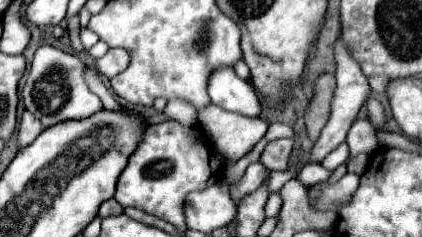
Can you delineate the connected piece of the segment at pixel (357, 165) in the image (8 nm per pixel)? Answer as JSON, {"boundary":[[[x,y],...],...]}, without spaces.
{"boundary":[[[359,154],[359,156],[355,156],[355,158],[349,158],[349,162],[347,162],[347,170],[349,170],[349,172],[355,172],[355,174],[361,176],[361,174],[365,172],[367,164],[369,164],[369,156]]]}

